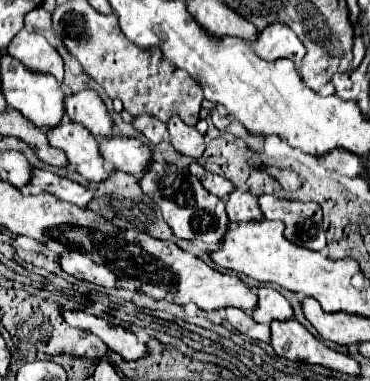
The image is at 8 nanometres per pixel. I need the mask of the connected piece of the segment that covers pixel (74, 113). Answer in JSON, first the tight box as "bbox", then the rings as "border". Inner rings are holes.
{"bbox":[64,90,112,136],"border":[[[82,90],[66,96],[64,114],[72,122],[86,126],[94,136],[112,136],[112,118],[94,90]]]}

